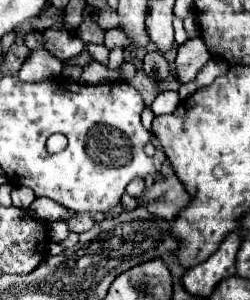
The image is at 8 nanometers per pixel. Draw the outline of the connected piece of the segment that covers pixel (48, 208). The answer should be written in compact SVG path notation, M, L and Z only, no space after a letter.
M36 198L32 202L32 206L28 208L28 212L30 212L30 216L34 216L38 220L44 220L44 222L54 222L54 220L60 220L60 218L68 220L70 216L76 214L76 212L72 212L68 208L62 208L60 204L56 204L50 198Z

